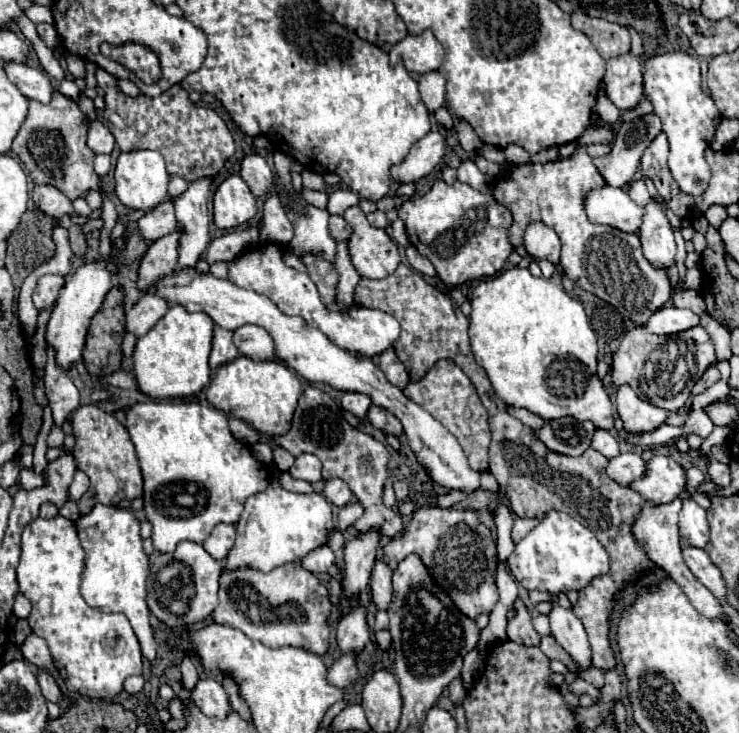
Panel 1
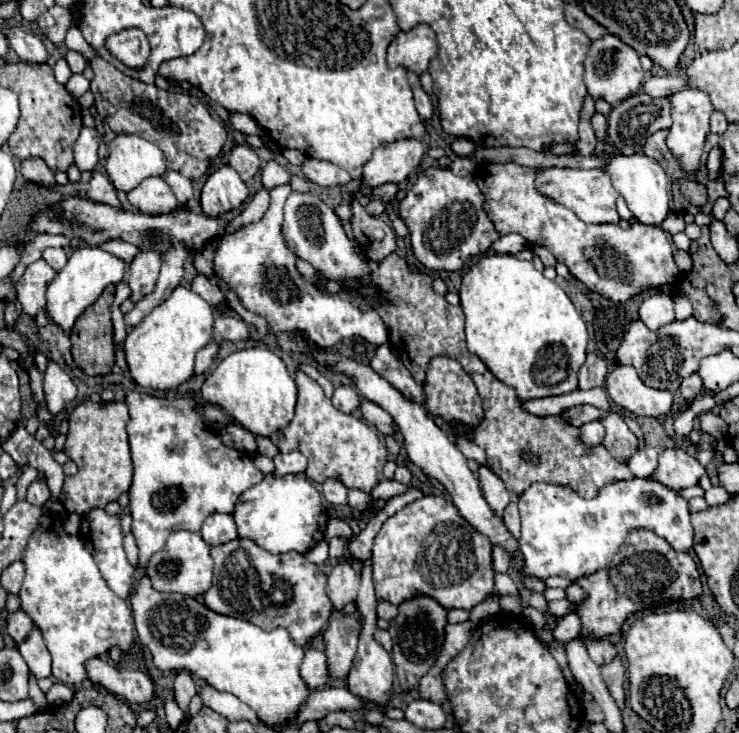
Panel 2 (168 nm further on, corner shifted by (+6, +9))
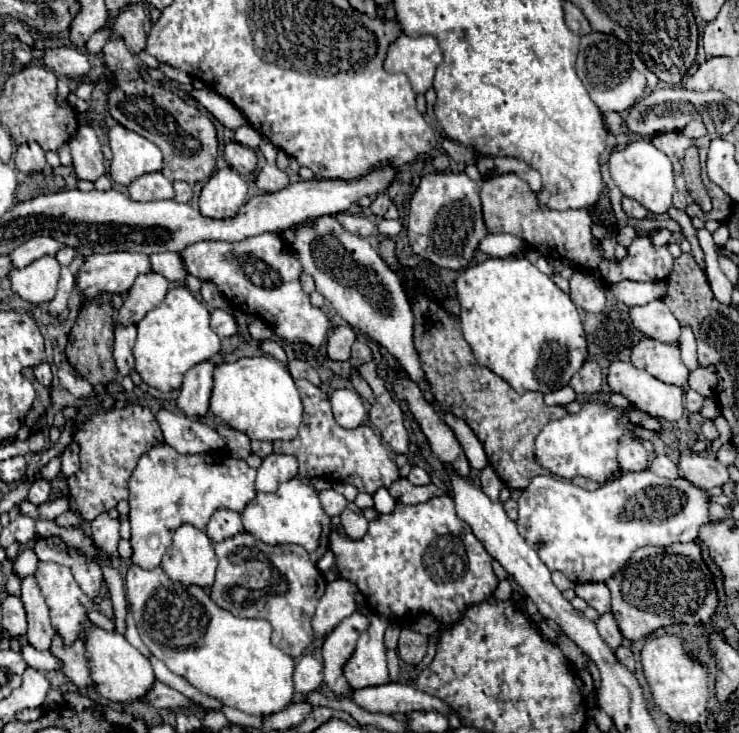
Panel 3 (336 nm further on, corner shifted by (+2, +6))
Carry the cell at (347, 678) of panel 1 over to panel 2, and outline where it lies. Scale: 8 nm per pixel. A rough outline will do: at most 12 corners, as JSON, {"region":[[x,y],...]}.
{"region":[[308,649],[300,675],[310,689],[330,679],[326,653]]}

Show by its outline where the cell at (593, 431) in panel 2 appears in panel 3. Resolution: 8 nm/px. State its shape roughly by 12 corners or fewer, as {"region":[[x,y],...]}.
{"region":[[596,398],[536,436],[536,462],[568,480],[608,482],[620,410]]}

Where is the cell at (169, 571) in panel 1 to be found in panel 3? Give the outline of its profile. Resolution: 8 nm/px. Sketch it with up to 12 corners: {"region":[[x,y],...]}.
{"region":[[182,524],[162,558],[168,578],[212,586],[218,558],[204,530]]}

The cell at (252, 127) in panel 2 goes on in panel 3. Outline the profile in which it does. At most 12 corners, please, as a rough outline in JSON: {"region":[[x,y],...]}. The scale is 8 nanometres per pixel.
{"region":[[212,88],[192,90],[222,126],[238,130],[246,120],[240,110]]}

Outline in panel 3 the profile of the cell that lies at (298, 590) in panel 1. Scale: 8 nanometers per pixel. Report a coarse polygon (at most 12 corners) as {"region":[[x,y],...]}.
{"region":[[214,542],[210,598],[298,660],[326,580],[298,544]]}

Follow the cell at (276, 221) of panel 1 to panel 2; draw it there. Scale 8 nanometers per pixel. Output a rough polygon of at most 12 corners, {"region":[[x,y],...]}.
{"region":[[270,161],[262,169],[262,185],[274,189],[292,179],[292,173]]}

